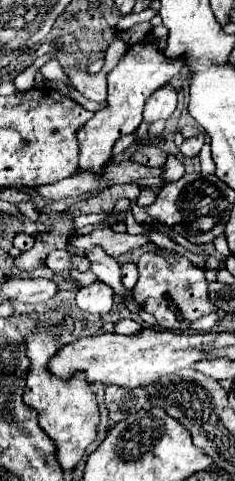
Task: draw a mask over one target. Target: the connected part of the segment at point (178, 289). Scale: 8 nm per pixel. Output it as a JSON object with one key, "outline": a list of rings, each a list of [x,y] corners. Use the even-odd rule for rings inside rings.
{"outline":[[[148,252],[142,256],[138,268],[140,268],[140,276],[134,286],[134,298],[142,310],[146,310],[158,320],[160,326],[170,328],[170,330],[188,330],[188,326],[194,320],[218,310],[208,300],[208,282],[204,278],[204,270],[192,266],[184,256],[162,256],[156,252]],[[168,300],[174,300],[178,304],[184,316],[180,322],[168,310]]]}

